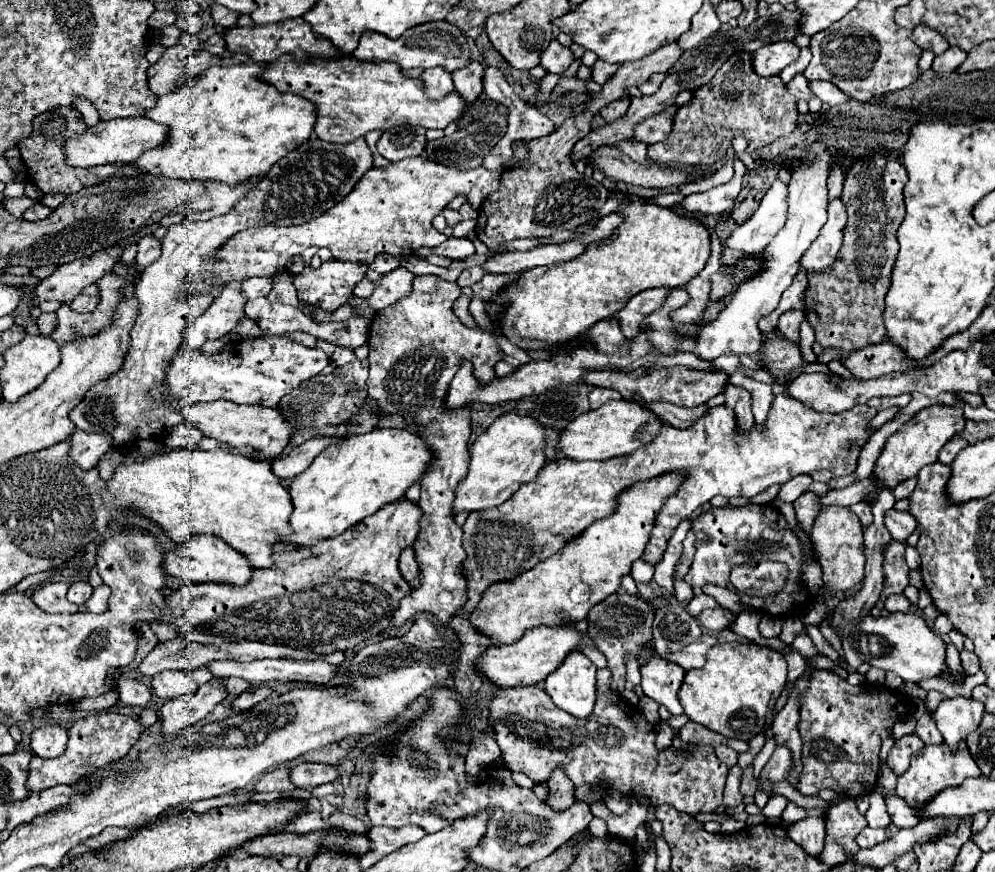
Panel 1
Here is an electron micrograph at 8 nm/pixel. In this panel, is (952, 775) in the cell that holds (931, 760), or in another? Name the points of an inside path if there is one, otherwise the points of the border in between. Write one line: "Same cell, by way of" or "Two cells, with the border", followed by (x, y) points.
Same cell, by way of (942, 769)

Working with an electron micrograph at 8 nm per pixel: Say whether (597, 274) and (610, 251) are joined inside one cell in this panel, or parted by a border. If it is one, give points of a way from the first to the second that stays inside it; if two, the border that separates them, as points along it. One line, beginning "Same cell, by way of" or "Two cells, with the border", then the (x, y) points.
Same cell, by way of (600, 262)

